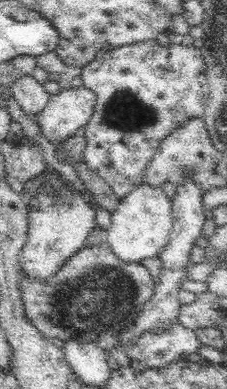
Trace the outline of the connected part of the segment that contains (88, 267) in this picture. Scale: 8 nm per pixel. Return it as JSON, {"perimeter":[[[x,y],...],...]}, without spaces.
{"perimeter":[[[104,241],[99,242],[97,246],[80,249],[53,277],[46,281],[27,279],[22,274],[20,276],[21,296],[26,317],[41,335],[60,343],[69,338],[91,342],[103,332],[113,335],[125,330],[139,316],[141,306],[151,298],[155,287],[149,271],[143,265],[139,263],[126,264],[119,261],[107,242]]]}

